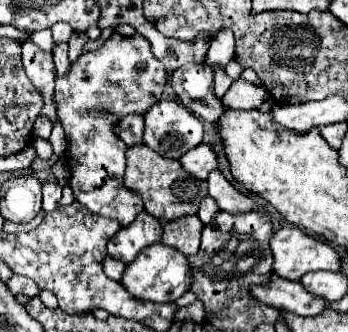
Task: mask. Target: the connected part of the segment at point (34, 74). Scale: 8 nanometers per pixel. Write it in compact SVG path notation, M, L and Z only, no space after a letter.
M31 40L23 42L23 66L35 88L43 96L43 112L51 124L57 124L57 110L53 102L53 84L55 84L55 66L53 66L53 54L37 48Z

